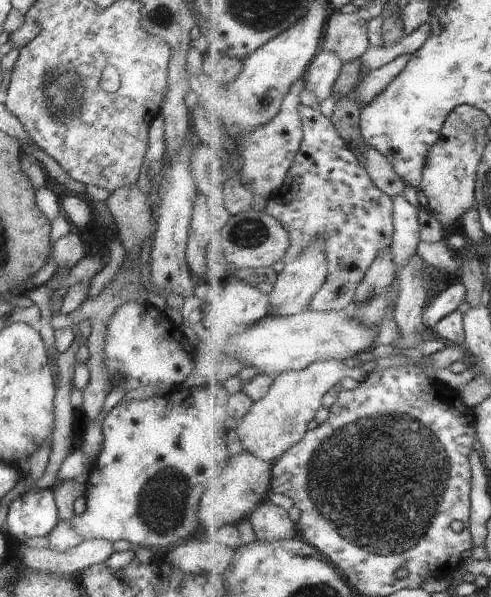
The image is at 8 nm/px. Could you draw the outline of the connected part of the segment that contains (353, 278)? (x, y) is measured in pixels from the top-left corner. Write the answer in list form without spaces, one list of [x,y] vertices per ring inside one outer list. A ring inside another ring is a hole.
[[[307,105],[298,107],[304,125],[304,142],[296,155],[286,177],[286,182],[268,199],[263,212],[278,219],[290,233],[290,249],[283,261],[288,264],[301,253],[304,245],[309,245],[319,238],[326,240],[326,256],[328,259],[328,278],[319,293],[313,298],[309,309],[318,312],[349,310],[354,301],[358,287],[366,273],[374,265],[374,261],[391,247],[394,235],[394,199],[377,186],[365,165],[359,163],[357,153],[346,140],[339,135],[338,128],[319,109],[311,109]]]

